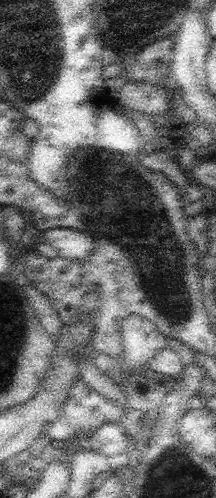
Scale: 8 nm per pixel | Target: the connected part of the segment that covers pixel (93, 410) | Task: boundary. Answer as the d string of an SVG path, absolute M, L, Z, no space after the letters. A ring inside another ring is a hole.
M79 378L70 389L70 395L68 395L59 417L53 422L51 429L48 431L47 438L57 444L74 439L82 441L84 437L93 435L96 429L99 429L109 422L121 422L128 436L135 438L137 433L141 431L141 417L143 417L144 412L145 411L119 407L116 402L107 399L105 395L99 393L96 389L93 389L88 383L85 383L85 381Z

